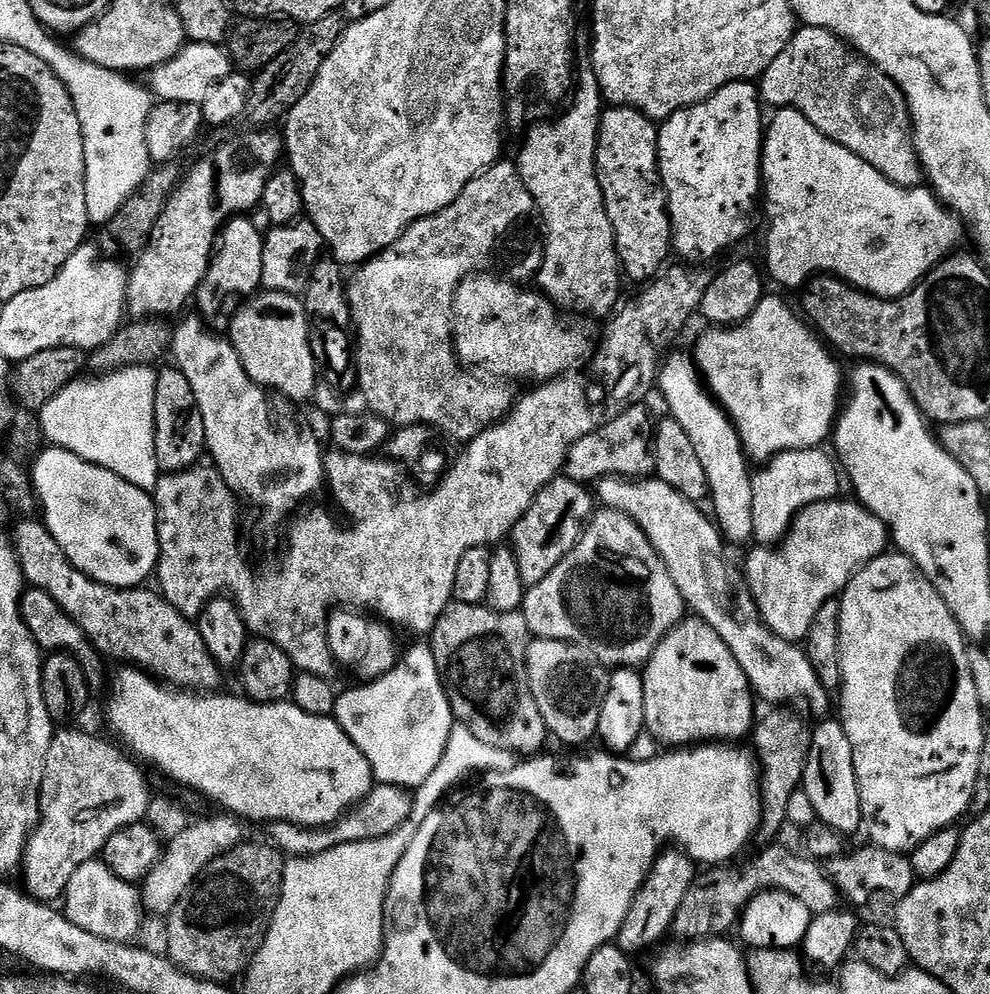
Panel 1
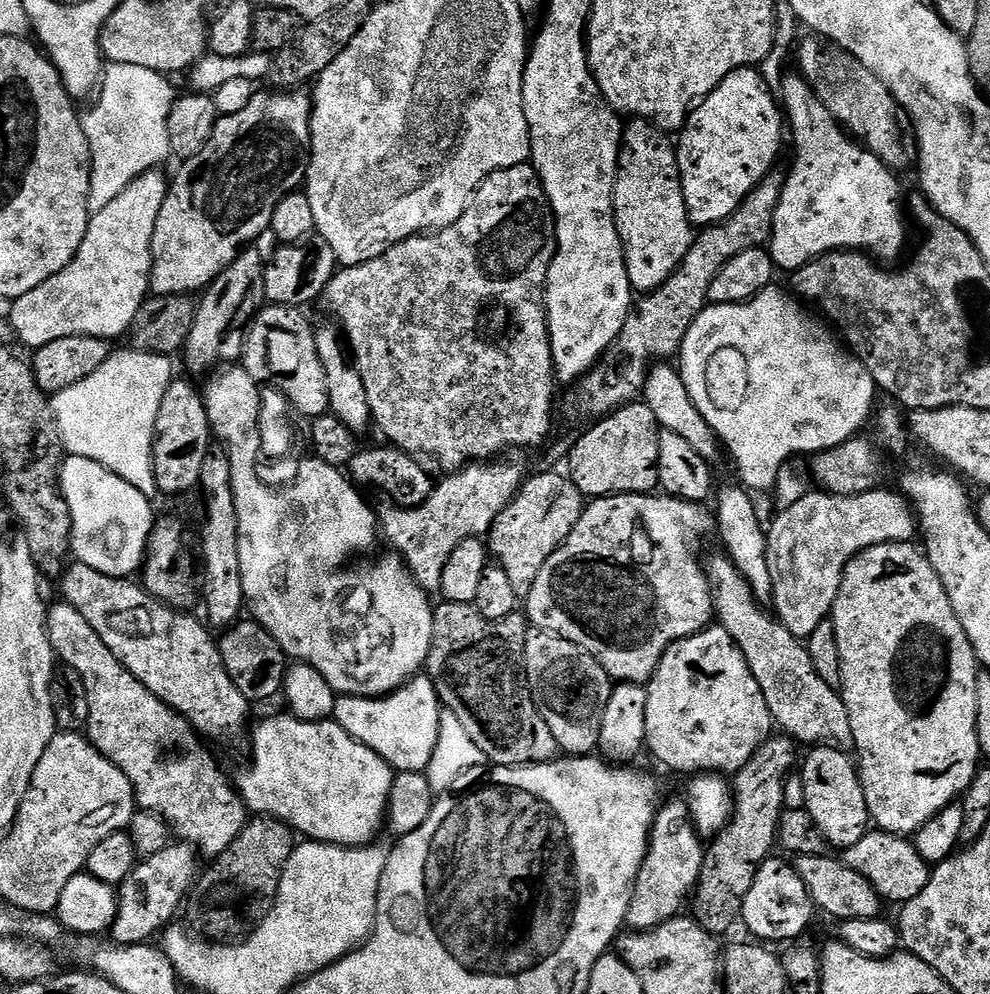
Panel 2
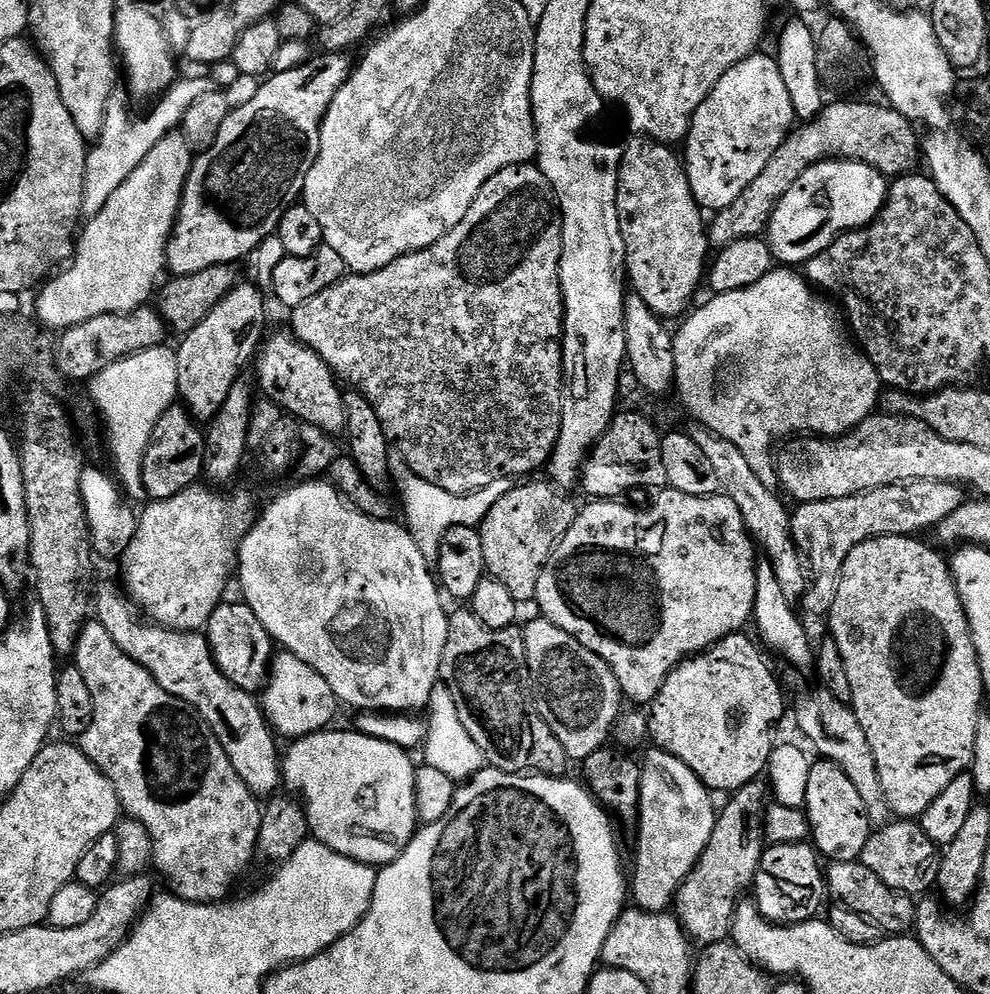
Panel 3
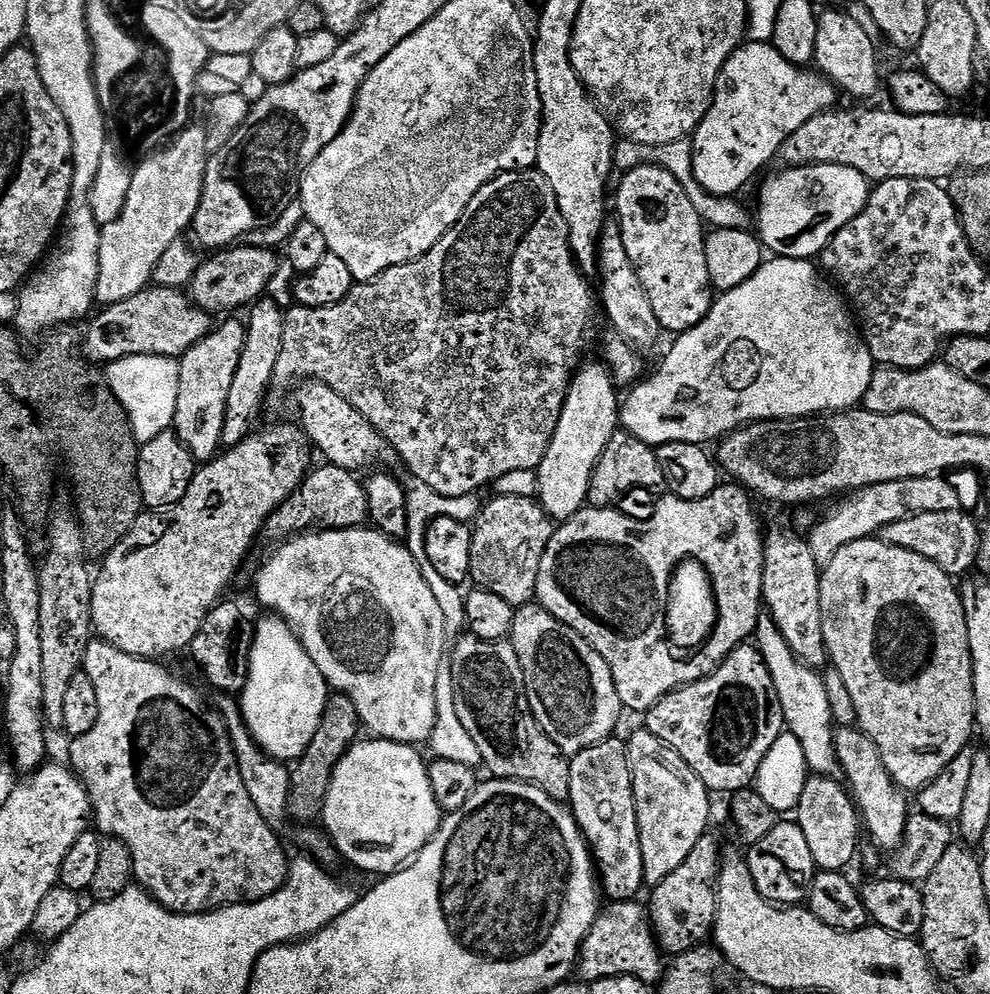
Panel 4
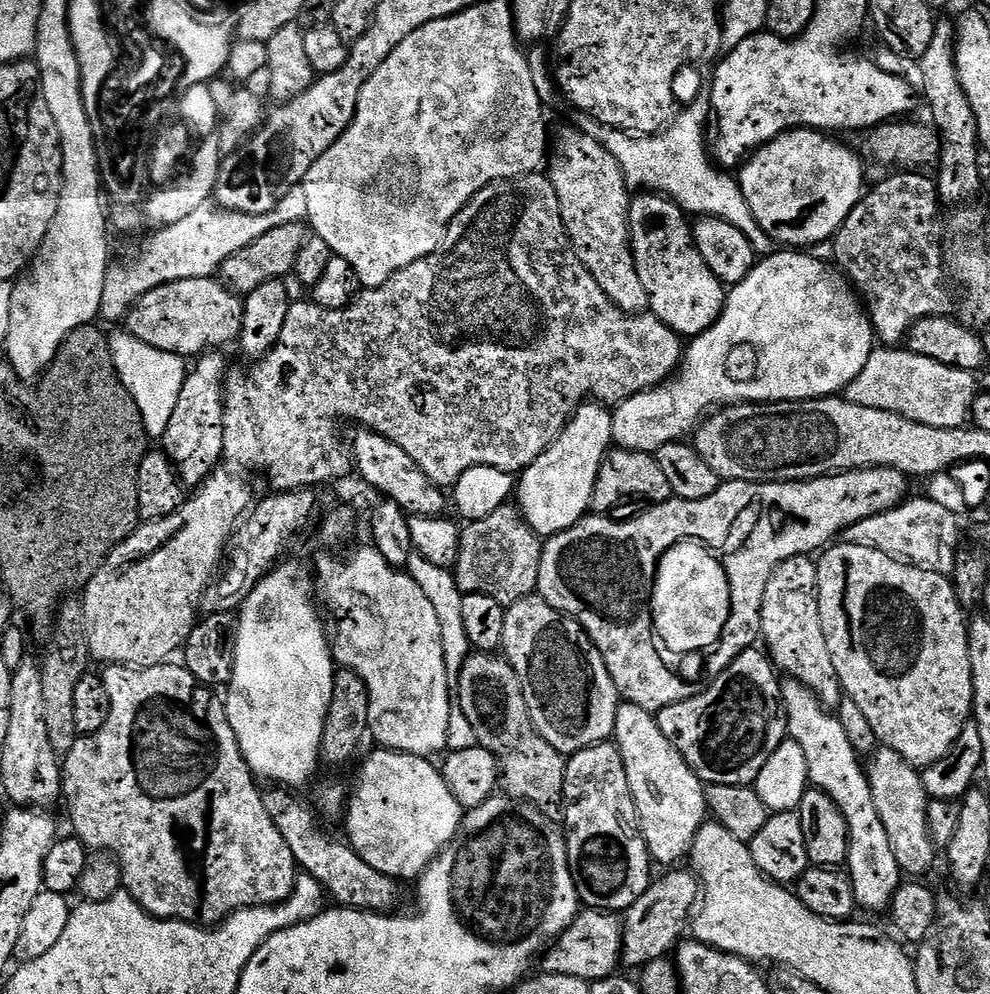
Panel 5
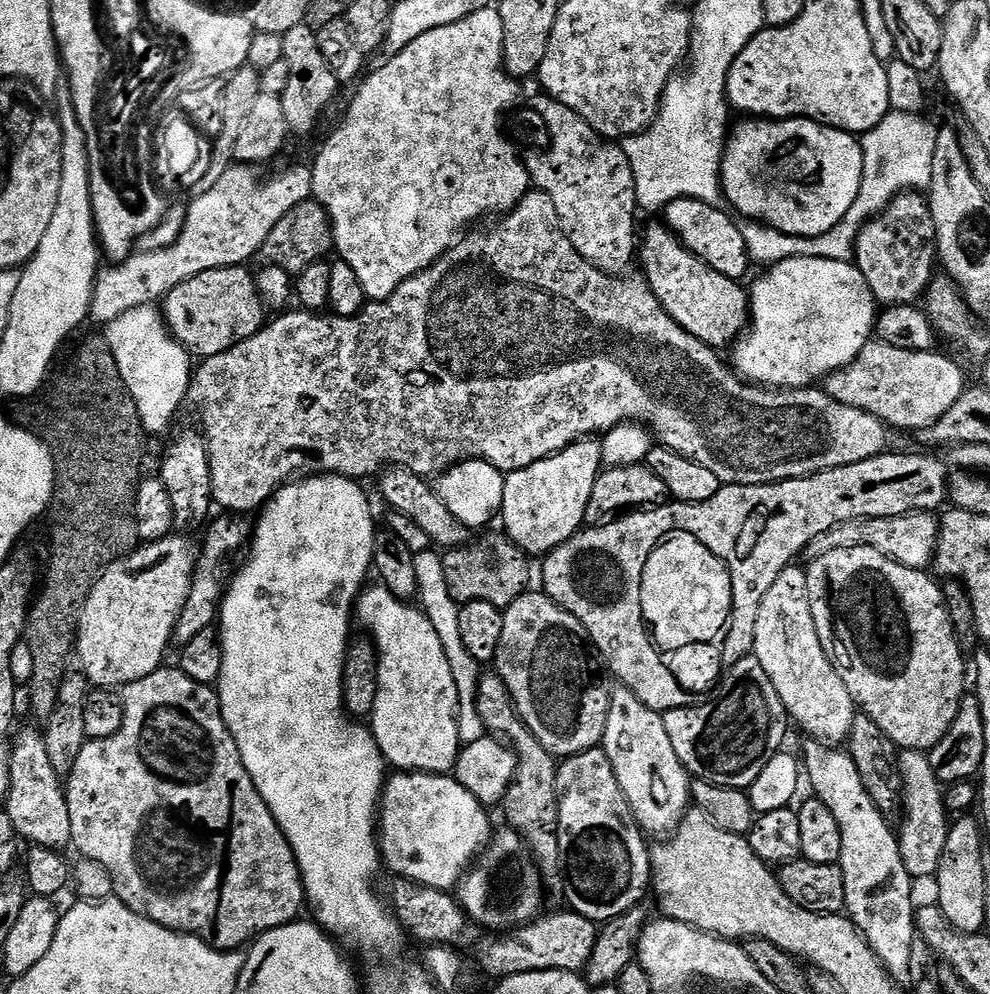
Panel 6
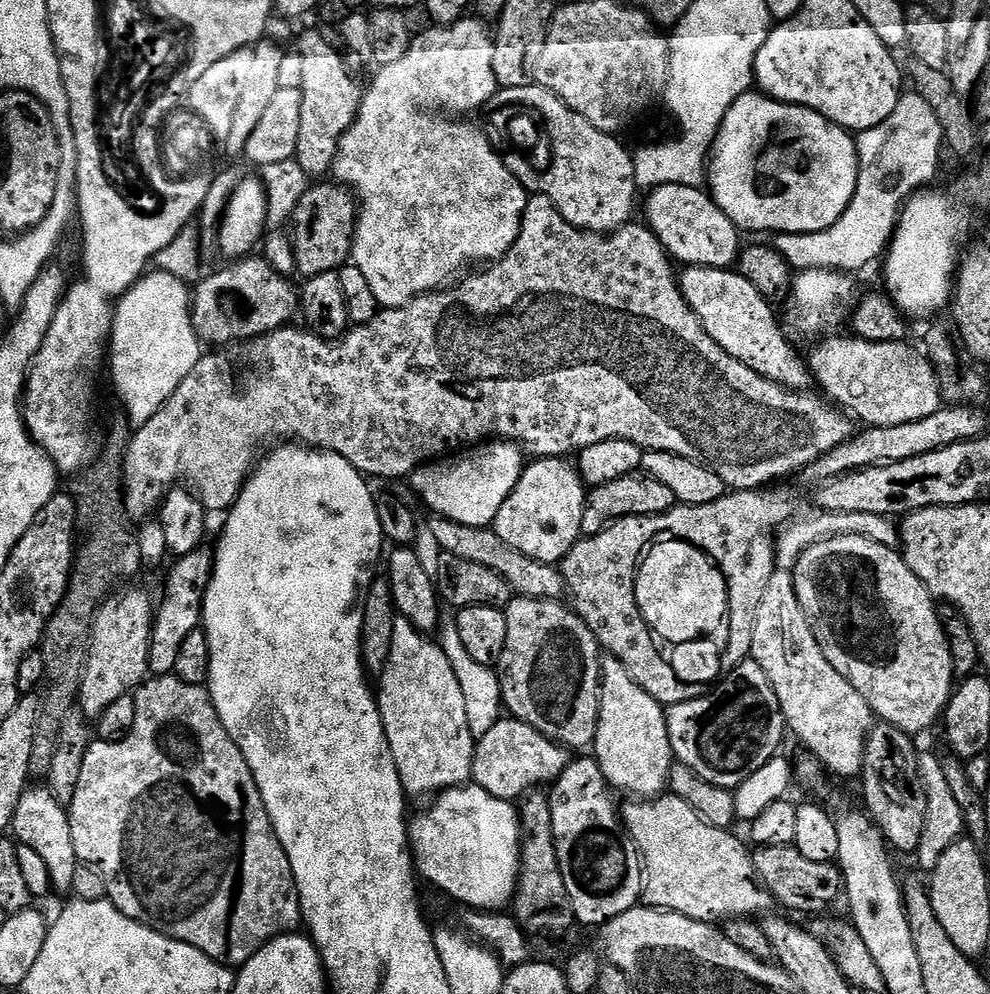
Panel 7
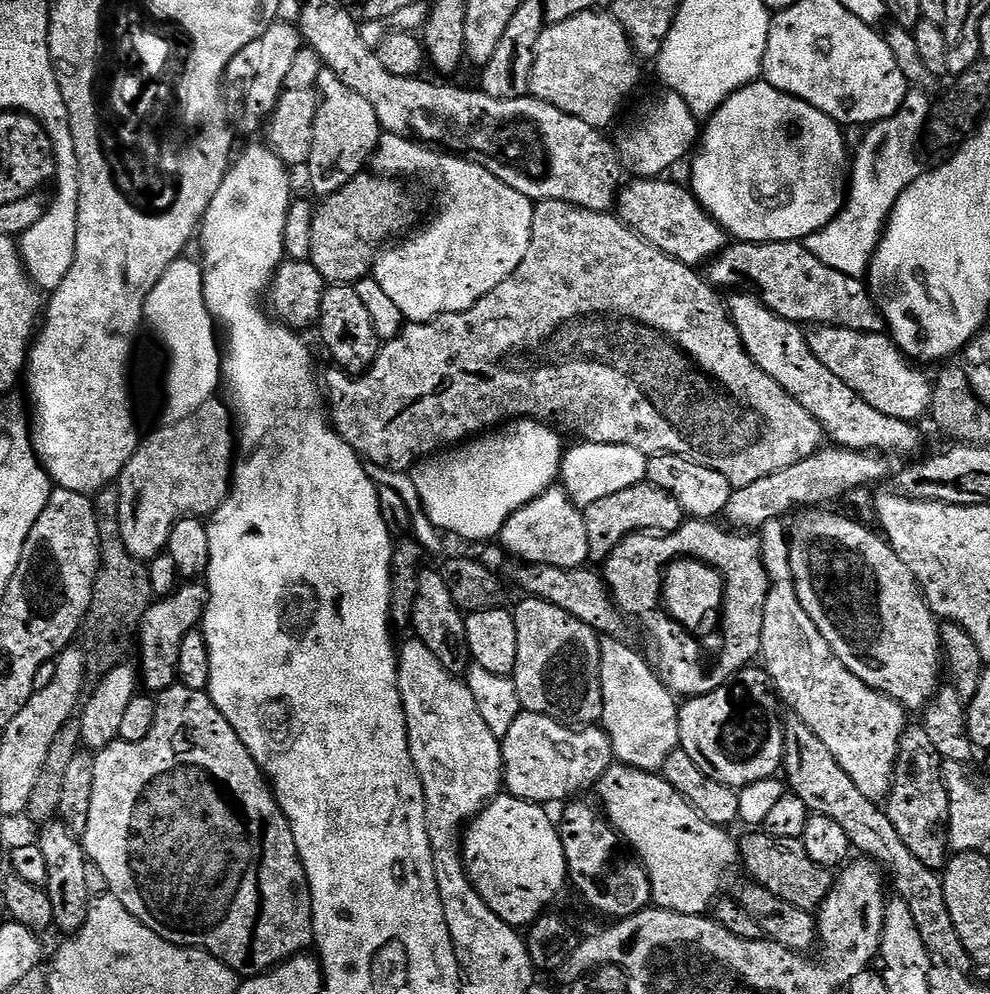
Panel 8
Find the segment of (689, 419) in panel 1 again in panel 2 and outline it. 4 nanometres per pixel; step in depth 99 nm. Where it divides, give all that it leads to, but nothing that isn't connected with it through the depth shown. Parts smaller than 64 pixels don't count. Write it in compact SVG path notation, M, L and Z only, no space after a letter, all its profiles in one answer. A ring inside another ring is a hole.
M739 483L736 484L728 484L725 486L724 489L720 492L720 497L716 500L716 508L714 507L714 520L715 523L718 525L718 532L720 528L720 536L722 539L724 539L724 548L723 551L726 553L728 559L732 560L734 562L734 566L737 570L740 571L742 574L742 578L746 578L746 582L750 586L752 593L754 593L755 598L757 601L763 604L771 603L772 600L772 594L773 594L773 582L772 582L772 575L770 574L770 566L768 565L768 533L766 531L766 524L765 521L760 521L760 516L758 513L756 513L756 504L754 501L751 500L753 497L750 495L749 489L741 486Z

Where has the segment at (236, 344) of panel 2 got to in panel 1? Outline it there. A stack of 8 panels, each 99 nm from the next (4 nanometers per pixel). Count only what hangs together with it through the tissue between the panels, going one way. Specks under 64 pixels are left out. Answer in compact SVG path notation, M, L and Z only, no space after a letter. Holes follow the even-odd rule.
M247 215L233 216L225 224L212 253L212 265L200 289L194 297L199 315L205 324L213 330L224 330L231 325L236 313L257 295L262 288L262 246L264 232L256 229L256 224Z

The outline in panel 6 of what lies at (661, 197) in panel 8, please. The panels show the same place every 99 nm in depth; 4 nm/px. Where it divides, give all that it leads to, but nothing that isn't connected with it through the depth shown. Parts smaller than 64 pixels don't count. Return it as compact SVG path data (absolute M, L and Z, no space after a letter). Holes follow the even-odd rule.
M682 198L670 202L663 209L662 220L699 260L706 261L711 268L718 270L718 274L740 282L745 279L743 276L747 274L748 268L750 269L746 242L740 233L740 224L732 221L722 209L723 207L701 200Z

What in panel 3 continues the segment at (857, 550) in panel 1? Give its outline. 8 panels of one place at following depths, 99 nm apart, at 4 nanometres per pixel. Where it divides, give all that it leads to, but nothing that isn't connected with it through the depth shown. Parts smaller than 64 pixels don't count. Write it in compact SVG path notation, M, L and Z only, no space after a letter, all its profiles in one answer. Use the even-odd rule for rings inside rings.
M909 480L907 484L891 484L850 498L800 504L791 513L792 538L810 565L811 580L802 606L812 616L827 617L836 597L836 582L854 546L879 536L916 536L935 529L942 518L950 518L958 506L966 503L966 492L955 484L933 480ZM965 495L965 496L964 496ZM812 563L812 568L811 564ZM813 574L816 577L813 578Z

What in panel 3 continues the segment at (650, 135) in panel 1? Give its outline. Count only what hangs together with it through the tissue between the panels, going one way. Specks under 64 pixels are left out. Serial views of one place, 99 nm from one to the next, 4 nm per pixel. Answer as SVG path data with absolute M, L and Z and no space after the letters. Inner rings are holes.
M633 135L631 139L623 145L624 156L620 159L618 174L618 218L624 239L626 276L631 291L641 296L654 315L683 317L693 307L692 299L706 280L706 261L710 256L706 216L692 196L681 157L677 153L675 156L669 145L659 144L649 136Z

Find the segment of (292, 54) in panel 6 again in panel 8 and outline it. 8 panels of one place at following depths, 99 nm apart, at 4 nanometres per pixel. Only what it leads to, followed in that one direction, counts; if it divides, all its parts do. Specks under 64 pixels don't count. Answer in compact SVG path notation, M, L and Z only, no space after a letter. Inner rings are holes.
M327 70L318 74L315 84L318 93L312 149L308 155L306 171L317 197L323 198L337 192L355 176L365 171L370 157L380 143L382 129L370 102L361 94L340 82L338 75Z

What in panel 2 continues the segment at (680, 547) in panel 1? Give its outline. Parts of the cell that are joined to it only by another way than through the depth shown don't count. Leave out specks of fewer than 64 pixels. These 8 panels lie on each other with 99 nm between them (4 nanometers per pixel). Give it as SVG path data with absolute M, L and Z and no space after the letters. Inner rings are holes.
M719 555L706 564L706 577L712 585L714 616L719 627L726 629L742 650L758 686L762 686L773 721L779 727L781 724L784 727L781 729L801 745L851 745L850 714L844 705L843 695L818 678L818 670L814 670L814 662L810 662L805 641L790 634L790 630L786 630L786 626L756 600L734 562L727 555Z

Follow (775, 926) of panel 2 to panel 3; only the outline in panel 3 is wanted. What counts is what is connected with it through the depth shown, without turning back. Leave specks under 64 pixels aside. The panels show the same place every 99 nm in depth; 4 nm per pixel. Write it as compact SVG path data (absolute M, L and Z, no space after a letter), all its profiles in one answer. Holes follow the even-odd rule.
M808 842L803 844L772 844L765 847L756 875L755 892L754 903L760 909L765 920L778 924L801 924L804 920L813 919L819 913L816 911L819 910L820 903L826 900L826 872L815 847Z

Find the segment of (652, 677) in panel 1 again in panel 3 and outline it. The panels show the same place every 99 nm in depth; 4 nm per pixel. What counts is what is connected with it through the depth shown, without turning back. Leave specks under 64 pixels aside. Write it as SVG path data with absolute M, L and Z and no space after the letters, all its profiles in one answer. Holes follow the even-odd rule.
M737 634L722 638L707 652L690 656L673 668L647 713L648 735L657 749L681 759L713 793L731 794L767 769L774 747L772 727L783 716L784 696L775 674L768 669L748 634Z

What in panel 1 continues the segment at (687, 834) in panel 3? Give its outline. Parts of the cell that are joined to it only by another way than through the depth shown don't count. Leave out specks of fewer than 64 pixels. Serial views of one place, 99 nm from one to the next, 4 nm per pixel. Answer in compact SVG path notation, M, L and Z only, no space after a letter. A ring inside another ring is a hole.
M669 849L657 855L655 863L644 880L639 892L632 899L630 910L620 927L618 943L623 952L637 954L644 952L651 944L659 945L665 935L669 935L674 918L678 914L678 908L682 904L686 890L696 877L696 866L687 853L677 849Z

